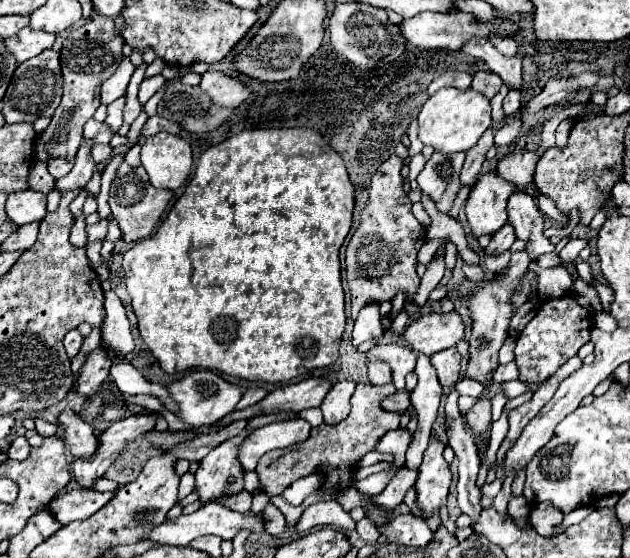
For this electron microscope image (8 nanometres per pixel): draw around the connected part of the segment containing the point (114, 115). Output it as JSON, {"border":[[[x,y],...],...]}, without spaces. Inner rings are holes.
{"border":[[[120,97],[120,99],[116,99],[114,103],[108,105],[106,123],[110,125],[112,131],[118,131],[120,125],[122,125],[122,109],[124,109],[124,103],[126,103],[126,97]]]}

